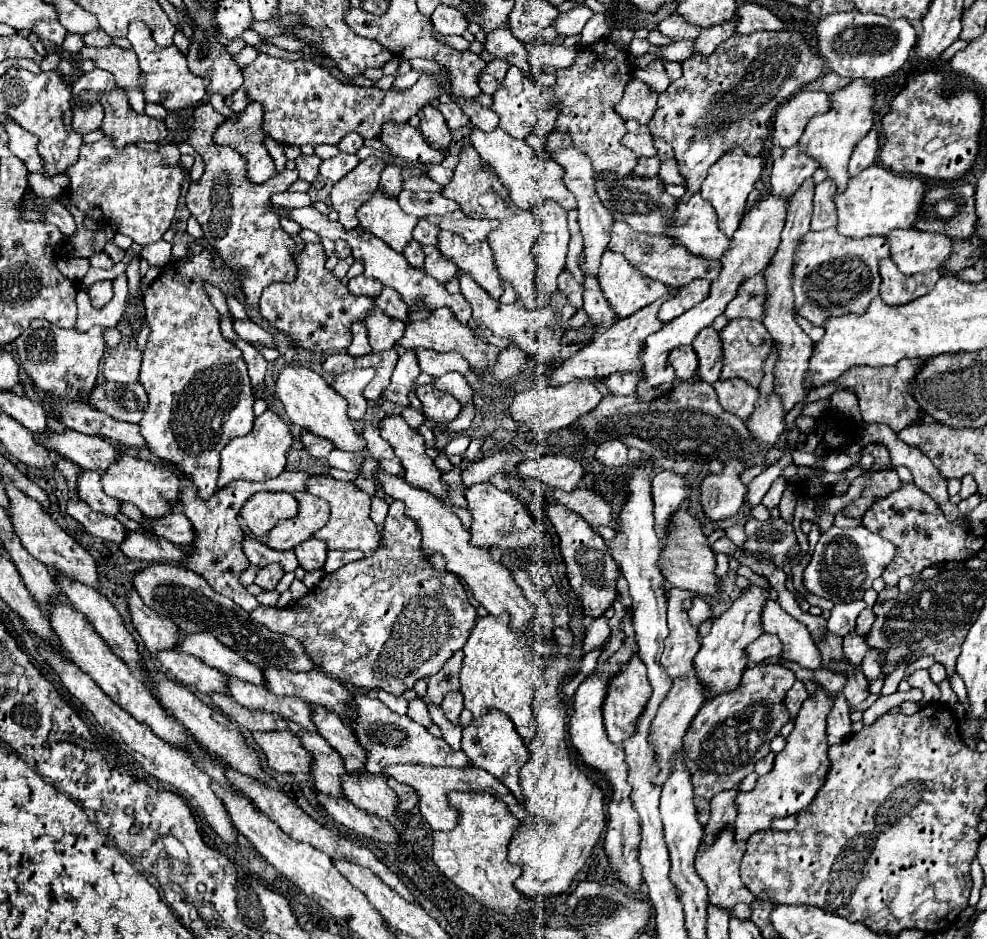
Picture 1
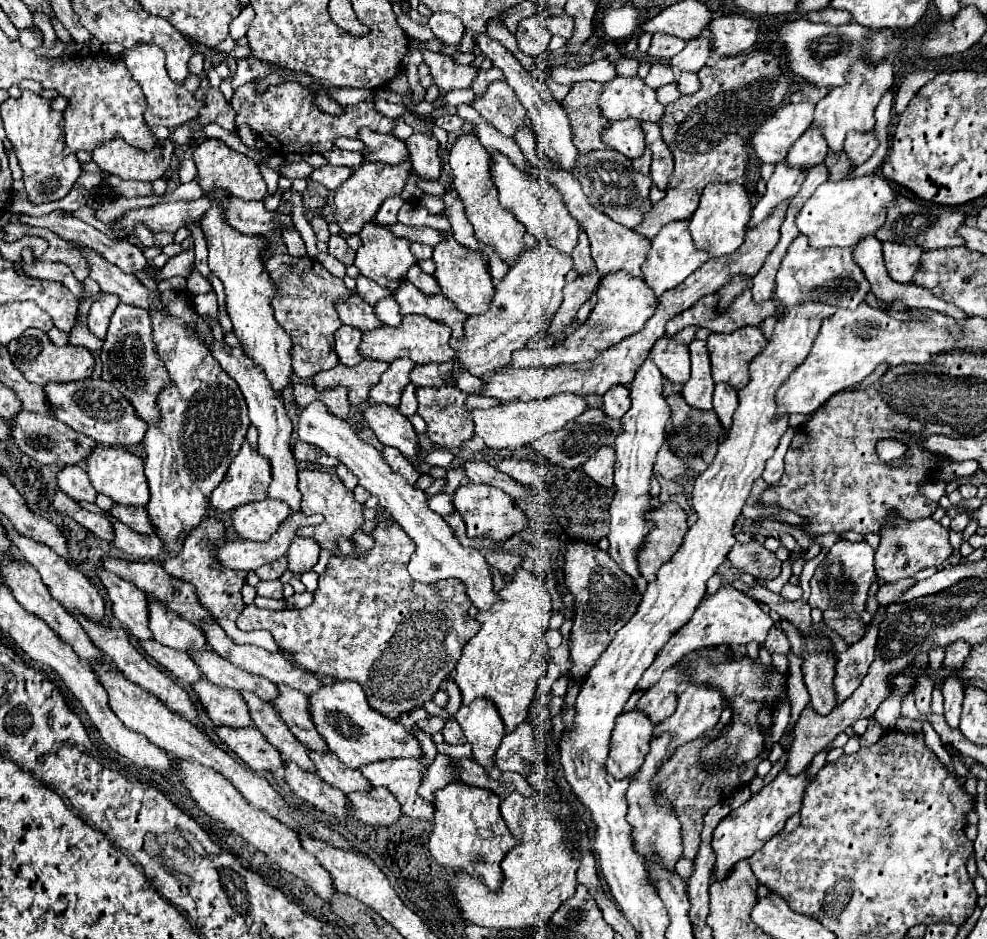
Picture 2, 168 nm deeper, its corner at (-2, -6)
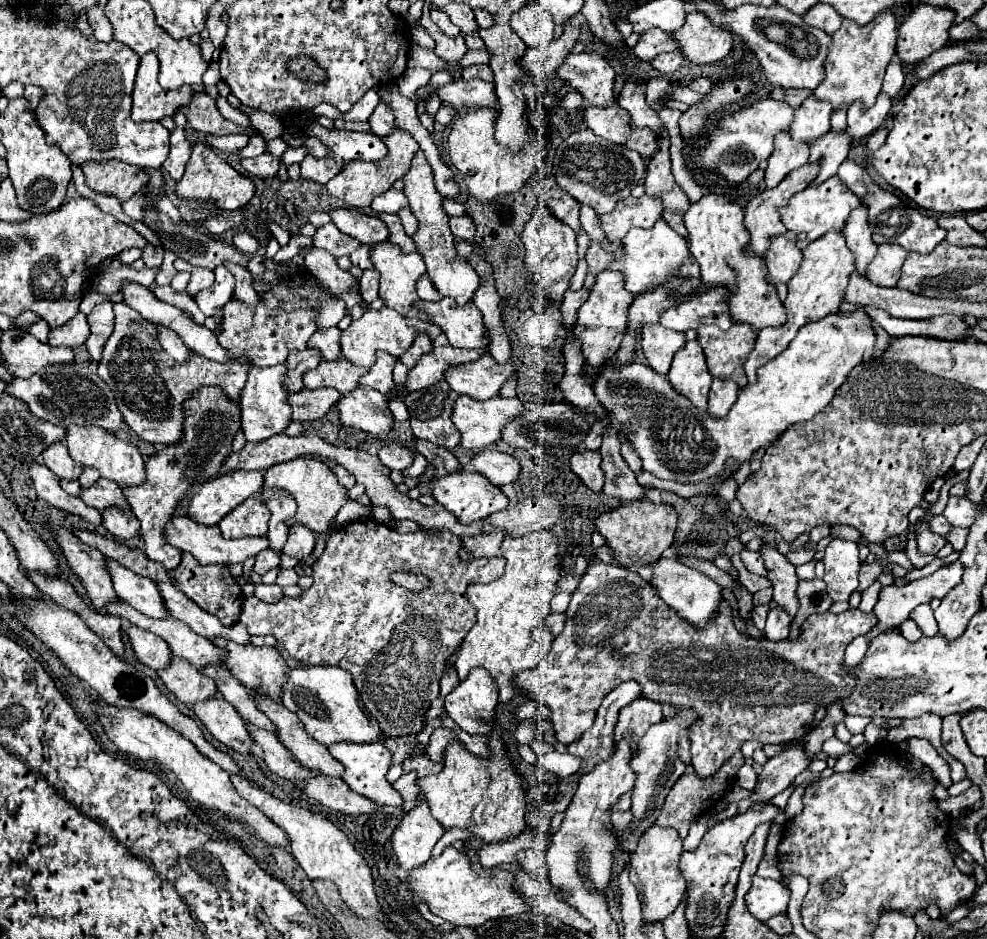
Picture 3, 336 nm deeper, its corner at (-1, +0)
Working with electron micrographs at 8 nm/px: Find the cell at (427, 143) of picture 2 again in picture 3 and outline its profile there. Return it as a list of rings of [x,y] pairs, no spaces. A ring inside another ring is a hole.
[[[418,149],[414,153],[414,159],[412,159],[412,167],[410,171],[406,173],[406,177],[402,179],[406,183],[404,187],[404,193],[408,195],[410,199],[410,211],[414,211],[414,215],[418,217],[420,221],[420,227],[418,227],[418,233],[412,237],[414,243],[418,245],[418,251],[426,263],[426,269],[428,269],[428,277],[430,281],[434,283],[434,287],[444,295],[444,297],[450,297],[454,299],[458,305],[466,305],[474,291],[478,289],[478,275],[476,271],[458,255],[456,247],[454,247],[454,235],[452,231],[448,229],[448,215],[444,213],[444,207],[442,207],[442,195],[436,191],[436,185],[434,185],[434,171],[432,167],[428,165],[426,157],[424,157],[424,151]]]

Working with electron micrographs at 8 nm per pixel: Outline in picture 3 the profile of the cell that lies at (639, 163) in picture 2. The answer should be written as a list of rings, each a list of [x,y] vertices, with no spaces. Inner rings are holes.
[[[632,129],[630,143],[626,143],[626,147],[638,151],[644,161],[648,161],[654,155],[654,151],[658,149],[654,133],[650,133],[648,129]]]

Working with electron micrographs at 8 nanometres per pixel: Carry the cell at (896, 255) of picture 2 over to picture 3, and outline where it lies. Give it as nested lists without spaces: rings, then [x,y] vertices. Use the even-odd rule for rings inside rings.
[[[884,243],[878,247],[874,261],[866,269],[866,277],[876,285],[894,287],[900,279],[900,267],[906,259],[908,251],[894,243]]]

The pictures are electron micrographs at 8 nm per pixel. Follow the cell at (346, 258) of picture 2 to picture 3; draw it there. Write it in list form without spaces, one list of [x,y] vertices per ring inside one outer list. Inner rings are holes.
[[[326,223],[326,225],[318,227],[312,241],[314,241],[312,245],[332,253],[336,259],[344,257],[344,255],[350,255],[352,251],[356,251],[360,247],[360,243],[354,237],[342,233],[334,223]]]

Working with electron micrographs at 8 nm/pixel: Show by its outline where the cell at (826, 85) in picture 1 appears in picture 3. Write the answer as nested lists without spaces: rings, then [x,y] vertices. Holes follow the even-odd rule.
[[[776,87],[776,89],[770,93],[770,97],[790,103],[794,109],[798,109],[800,103],[802,103],[806,97],[810,97],[810,95],[812,95],[812,91],[808,91],[808,89],[784,89],[784,87]]]

